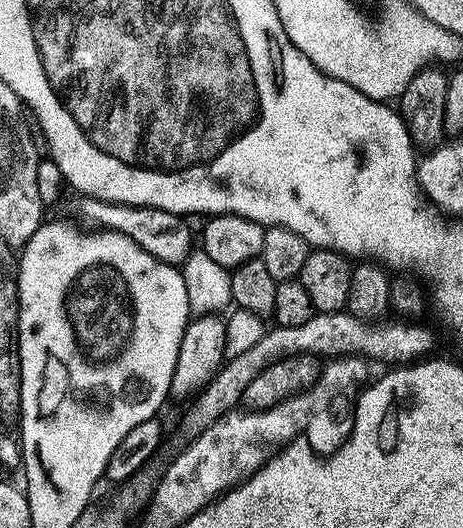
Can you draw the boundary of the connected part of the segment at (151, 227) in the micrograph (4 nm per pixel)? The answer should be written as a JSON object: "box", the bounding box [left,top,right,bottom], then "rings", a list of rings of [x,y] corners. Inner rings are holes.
{"box":[75,194,194,266],"rings":[[[80,194],[75,197],[76,212],[92,226],[117,232],[133,240],[146,254],[158,258],[173,266],[183,265],[189,253],[194,250],[194,233],[188,229],[183,215],[167,212],[161,208],[151,208],[148,204],[115,204],[109,200],[100,200],[96,196]]]}

